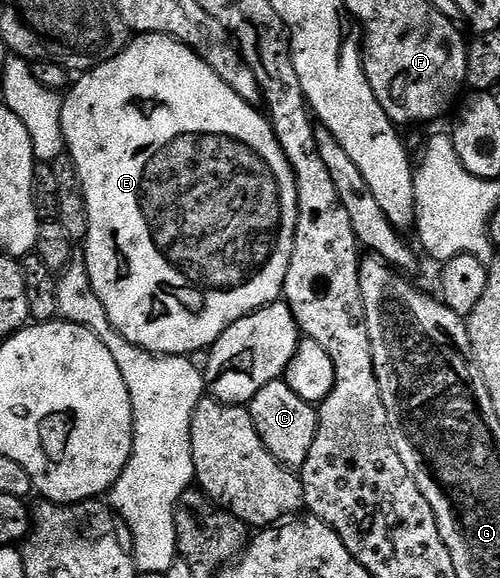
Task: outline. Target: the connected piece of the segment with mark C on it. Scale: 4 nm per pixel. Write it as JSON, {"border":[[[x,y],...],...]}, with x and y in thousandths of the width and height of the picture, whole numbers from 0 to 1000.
{"border":[[[550,656],[530,666],[530,673],[514,673],[502,689],[498,709],[530,777],[546,784],[550,796],[576,811],[606,810],[638,747],[632,699],[594,687],[594,680],[586,680],[586,673],[566,656]]]}

